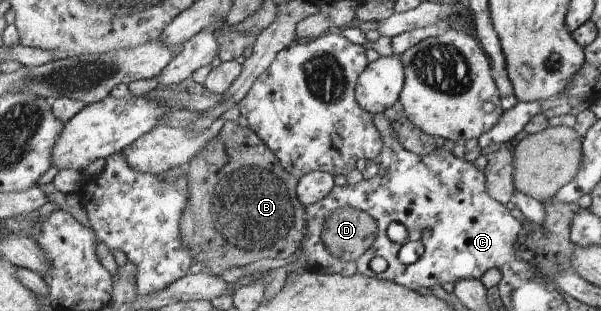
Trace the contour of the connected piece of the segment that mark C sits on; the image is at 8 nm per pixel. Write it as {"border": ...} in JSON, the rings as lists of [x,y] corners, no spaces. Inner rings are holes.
{"border":[[[398,137],[398,141],[391,146],[383,146],[380,154],[379,174],[375,178],[365,179],[356,184],[347,184],[337,186],[331,191],[331,194],[314,205],[307,207],[308,212],[308,234],[307,242],[302,248],[306,256],[305,266],[310,270],[315,270],[323,274],[341,274],[351,277],[355,274],[375,276],[371,270],[371,260],[375,256],[381,256],[388,262],[387,272],[381,274],[381,280],[395,280],[397,284],[403,284],[410,290],[421,290],[421,288],[433,288],[433,286],[443,286],[447,282],[455,284],[457,280],[480,279],[483,274],[491,268],[503,268],[507,262],[518,257],[517,238],[525,229],[525,224],[511,214],[511,210],[506,205],[501,204],[491,194],[487,192],[487,179],[484,169],[479,170],[472,162],[467,162],[465,158],[455,156],[451,150],[441,150],[439,154],[430,154],[419,156],[414,152],[409,152],[408,148]],[[343,204],[352,205],[355,209],[365,212],[373,218],[378,227],[378,236],[371,247],[365,253],[354,261],[341,262],[329,250],[325,248],[321,240],[321,232],[315,232],[315,216],[325,218],[330,216],[331,212]],[[391,222],[400,222],[408,231],[406,241],[420,241],[424,246],[424,254],[413,264],[403,264],[399,260],[399,249],[403,243],[394,242],[387,236],[387,228]]]}

